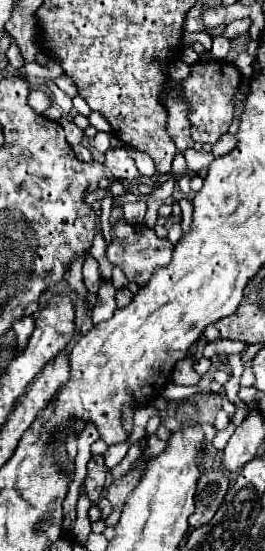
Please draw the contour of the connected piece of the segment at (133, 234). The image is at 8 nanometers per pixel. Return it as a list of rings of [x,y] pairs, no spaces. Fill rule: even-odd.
[[[120,217],[114,225],[110,225],[110,235],[112,241],[106,249],[106,257],[114,267],[120,267],[126,275],[126,279],[130,283],[136,283],[138,287],[144,287],[152,273],[160,267],[166,267],[172,259],[172,251],[174,245],[168,239],[160,239],[156,237],[156,233],[152,229],[148,229],[146,225],[130,225],[124,217]]]

